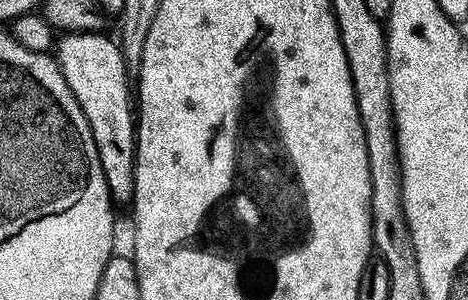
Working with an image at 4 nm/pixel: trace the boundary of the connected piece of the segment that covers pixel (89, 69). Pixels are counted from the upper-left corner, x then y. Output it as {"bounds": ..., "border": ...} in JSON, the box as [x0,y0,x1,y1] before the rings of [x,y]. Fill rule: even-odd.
{"bounds":[55,32,135,189],"border":[[[74,32],[65,34],[56,41],[55,59],[60,68],[65,86],[70,97],[77,99],[81,107],[88,135],[93,140],[93,148],[97,151],[97,160],[101,163],[104,179],[114,189],[133,187],[133,158],[135,155],[135,112],[129,109],[129,92],[131,96],[131,82],[129,84],[124,60],[121,57],[121,46],[116,39],[108,40],[101,32]]]}

